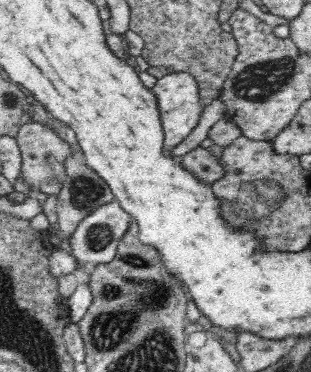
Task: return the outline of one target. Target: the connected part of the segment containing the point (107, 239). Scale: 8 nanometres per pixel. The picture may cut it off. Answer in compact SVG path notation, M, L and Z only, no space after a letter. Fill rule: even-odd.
M114 199L112 203L101 205L88 217L78 224L76 231L68 239L72 249L72 255L76 257L77 265L87 263L109 264L117 256L117 247L120 240L125 236L129 227L134 225L132 216L126 213L122 206Z

